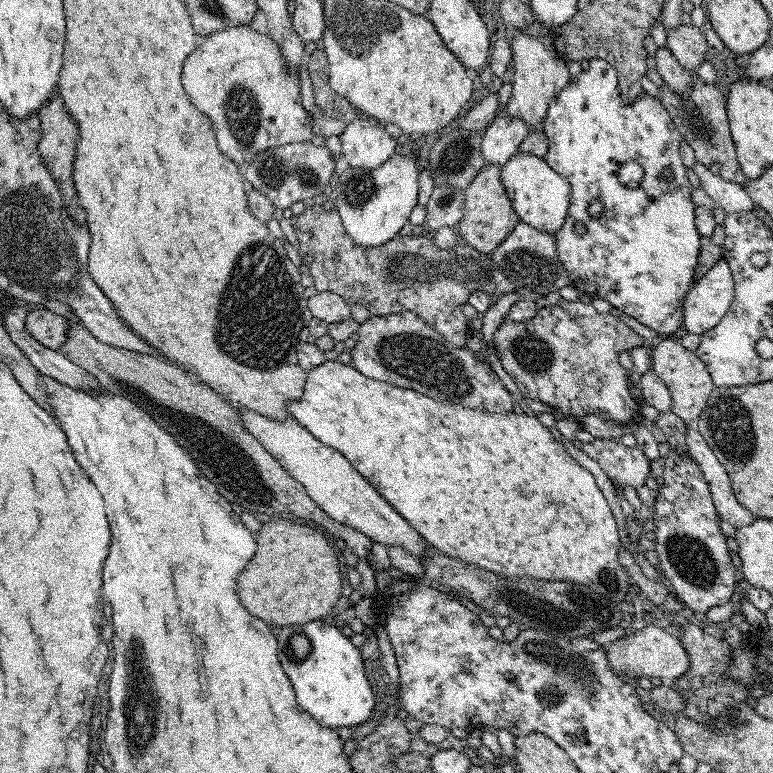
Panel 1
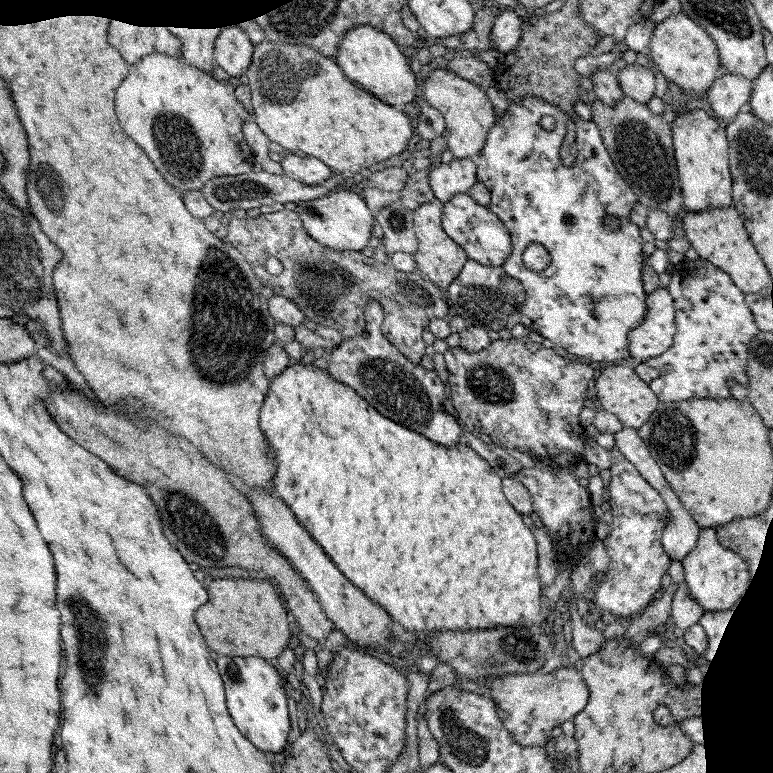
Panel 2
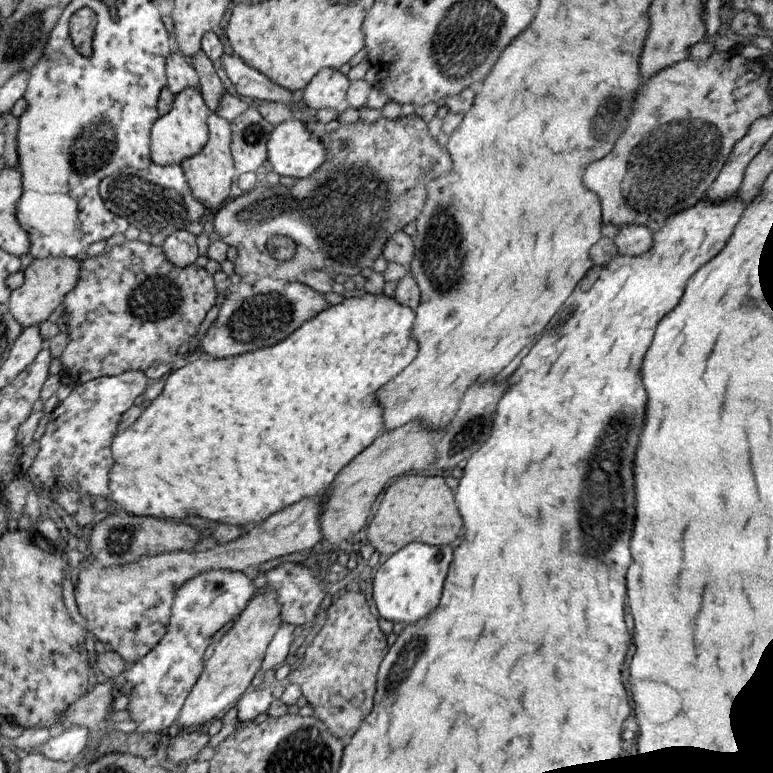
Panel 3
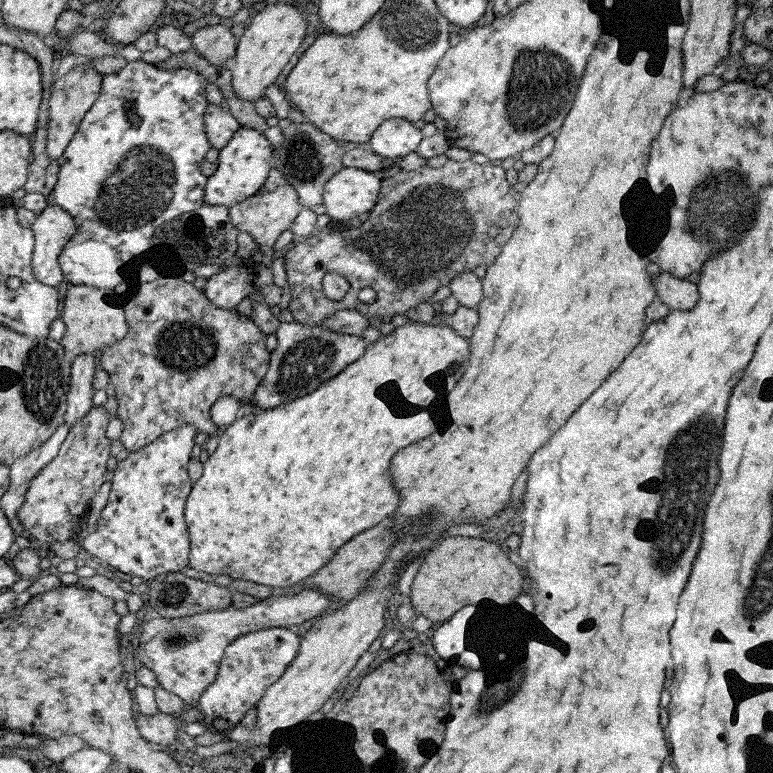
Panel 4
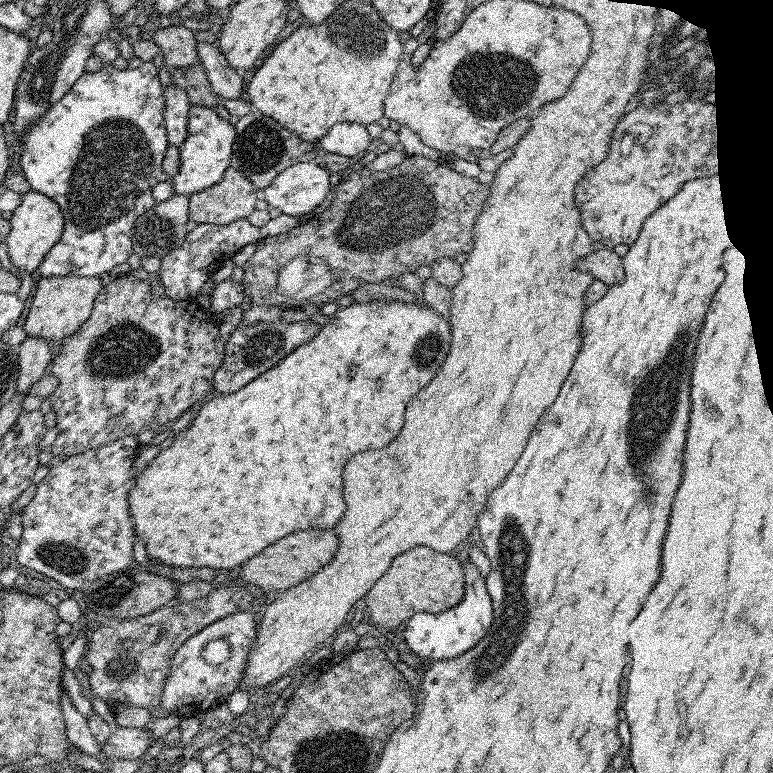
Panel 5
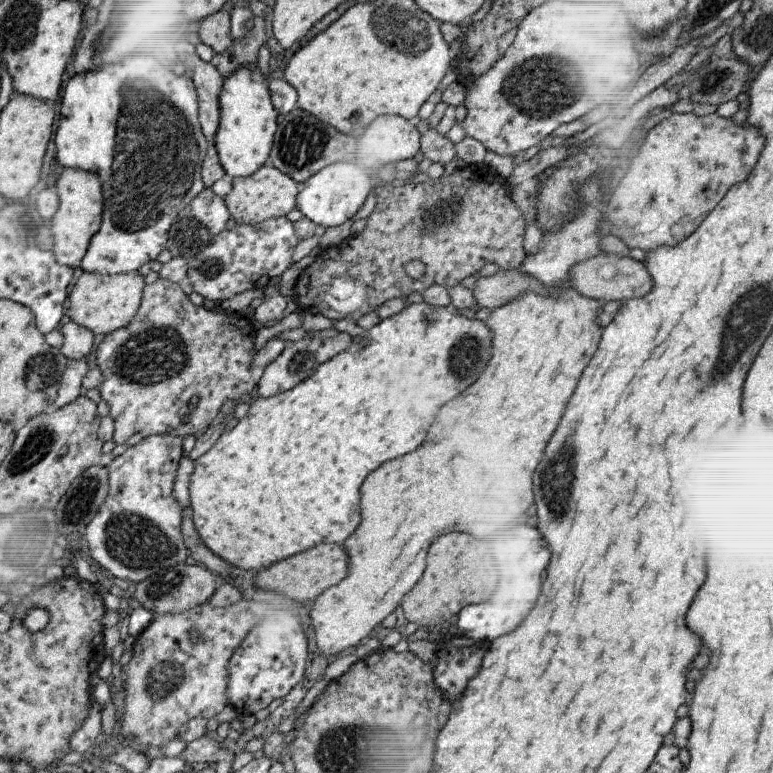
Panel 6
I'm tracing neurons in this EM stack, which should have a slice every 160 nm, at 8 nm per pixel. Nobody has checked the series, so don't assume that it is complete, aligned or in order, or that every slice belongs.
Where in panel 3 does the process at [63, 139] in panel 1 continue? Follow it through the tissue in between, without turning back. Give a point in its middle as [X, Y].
[676, 19]

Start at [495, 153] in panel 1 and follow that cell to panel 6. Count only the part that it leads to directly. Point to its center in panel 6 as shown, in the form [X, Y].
[207, 82]

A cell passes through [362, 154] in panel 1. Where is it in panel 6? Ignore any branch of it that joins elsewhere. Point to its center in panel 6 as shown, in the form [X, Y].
[389, 139]

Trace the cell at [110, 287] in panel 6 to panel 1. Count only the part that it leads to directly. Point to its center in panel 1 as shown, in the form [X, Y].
[683, 371]

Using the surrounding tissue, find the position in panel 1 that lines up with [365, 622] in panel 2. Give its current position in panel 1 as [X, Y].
[440, 565]

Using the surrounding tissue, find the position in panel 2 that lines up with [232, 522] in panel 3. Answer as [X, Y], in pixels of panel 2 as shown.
[435, 629]

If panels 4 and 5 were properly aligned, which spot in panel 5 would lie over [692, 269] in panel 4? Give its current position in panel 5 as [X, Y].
[640, 250]

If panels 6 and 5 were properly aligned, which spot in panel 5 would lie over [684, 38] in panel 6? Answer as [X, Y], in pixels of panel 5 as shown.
[641, 37]

